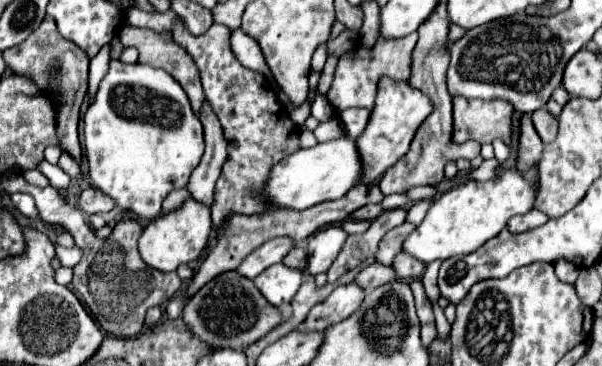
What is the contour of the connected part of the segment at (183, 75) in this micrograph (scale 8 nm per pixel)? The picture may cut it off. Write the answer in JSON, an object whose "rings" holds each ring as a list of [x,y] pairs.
{"rings":[[[122,26],[120,32],[118,32],[118,38],[122,40],[124,46],[136,46],[140,56],[138,56],[138,62],[142,64],[148,64],[148,66],[154,66],[154,68],[162,68],[166,70],[168,74],[172,74],[184,88],[184,92],[188,94],[190,98],[190,104],[192,104],[192,110],[198,114],[202,102],[206,100],[204,92],[202,92],[202,84],[200,84],[200,76],[198,76],[198,68],[194,64],[194,60],[186,54],[186,50],[178,44],[174,44],[172,40],[172,34],[170,32],[154,32],[154,30],[148,30],[148,28],[134,28],[134,26]]]}

